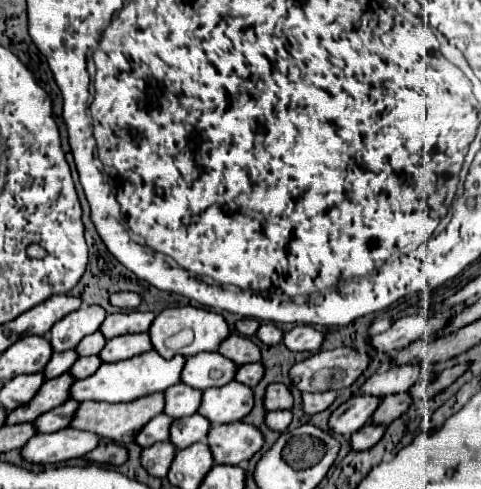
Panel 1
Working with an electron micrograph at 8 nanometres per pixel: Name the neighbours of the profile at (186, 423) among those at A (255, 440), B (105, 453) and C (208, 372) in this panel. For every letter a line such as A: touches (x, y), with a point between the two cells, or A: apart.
A: touches (208, 433)
B: apart
C: apart

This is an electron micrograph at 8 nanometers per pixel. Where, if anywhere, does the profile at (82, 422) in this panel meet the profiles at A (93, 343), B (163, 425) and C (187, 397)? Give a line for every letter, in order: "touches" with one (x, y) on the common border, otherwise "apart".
A: apart
B: touches (147, 424)
C: touches (164, 402)

